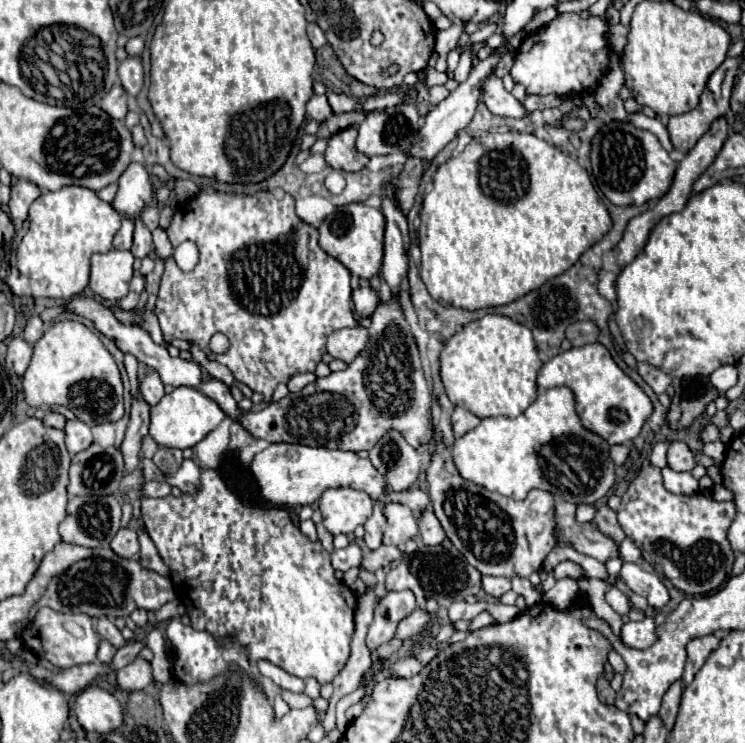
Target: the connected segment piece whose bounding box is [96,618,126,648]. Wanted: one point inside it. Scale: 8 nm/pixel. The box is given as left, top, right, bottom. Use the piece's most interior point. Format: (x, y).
(107, 630)

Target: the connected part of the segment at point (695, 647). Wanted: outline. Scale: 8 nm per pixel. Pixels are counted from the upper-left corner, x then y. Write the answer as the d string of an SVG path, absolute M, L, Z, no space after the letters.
M702 636L702 638L694 638L690 640L690 644L686 646L688 650L688 660L686 660L686 668L684 668L684 676L682 680L686 684L692 682L694 674L702 668L702 664L706 662L706 658L710 656L710 652L714 652L718 648L720 640L716 636Z

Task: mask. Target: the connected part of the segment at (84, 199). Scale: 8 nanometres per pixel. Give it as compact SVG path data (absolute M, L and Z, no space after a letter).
M64 186L58 192L40 194L32 206L28 220L22 230L16 234L12 272L6 278L6 284L12 288L16 296L46 296L46 298L64 298L70 300L84 292L90 278L90 256L94 252L108 252L112 248L112 238L120 228L120 214L104 200L96 196L96 192L82 186Z

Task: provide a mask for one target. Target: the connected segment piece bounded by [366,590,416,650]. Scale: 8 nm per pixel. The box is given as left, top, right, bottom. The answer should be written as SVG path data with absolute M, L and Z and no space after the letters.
M410 590L404 592L388 592L384 598L378 600L378 606L374 610L374 620L368 628L366 646L370 650L376 650L378 646L390 642L396 634L396 626L400 620L410 616L416 608L414 594Z

